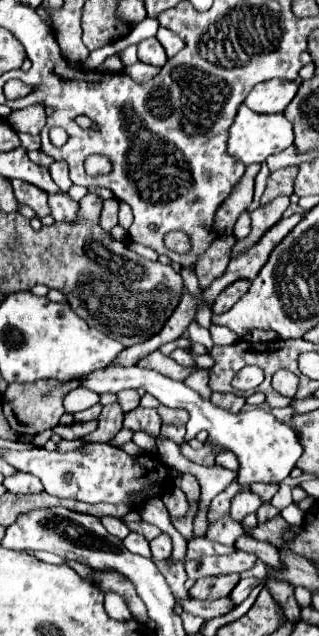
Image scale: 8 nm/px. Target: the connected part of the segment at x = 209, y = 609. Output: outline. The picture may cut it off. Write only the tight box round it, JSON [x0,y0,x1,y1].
[179,596,233,620]

